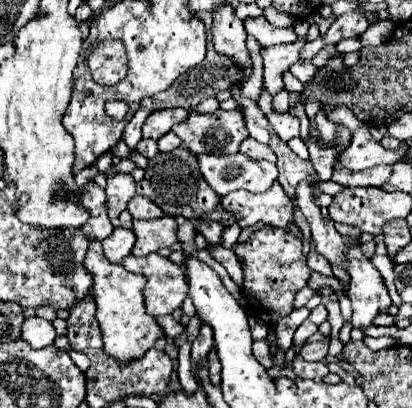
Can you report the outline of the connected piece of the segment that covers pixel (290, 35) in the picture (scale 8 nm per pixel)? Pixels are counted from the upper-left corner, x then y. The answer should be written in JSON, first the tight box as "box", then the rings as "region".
{"box":[245,16,297,48],"region":[[[263,16],[247,18],[245,20],[245,32],[249,36],[253,36],[263,48],[275,46],[275,44],[289,44],[289,42],[297,40],[293,28],[275,28]]]}

